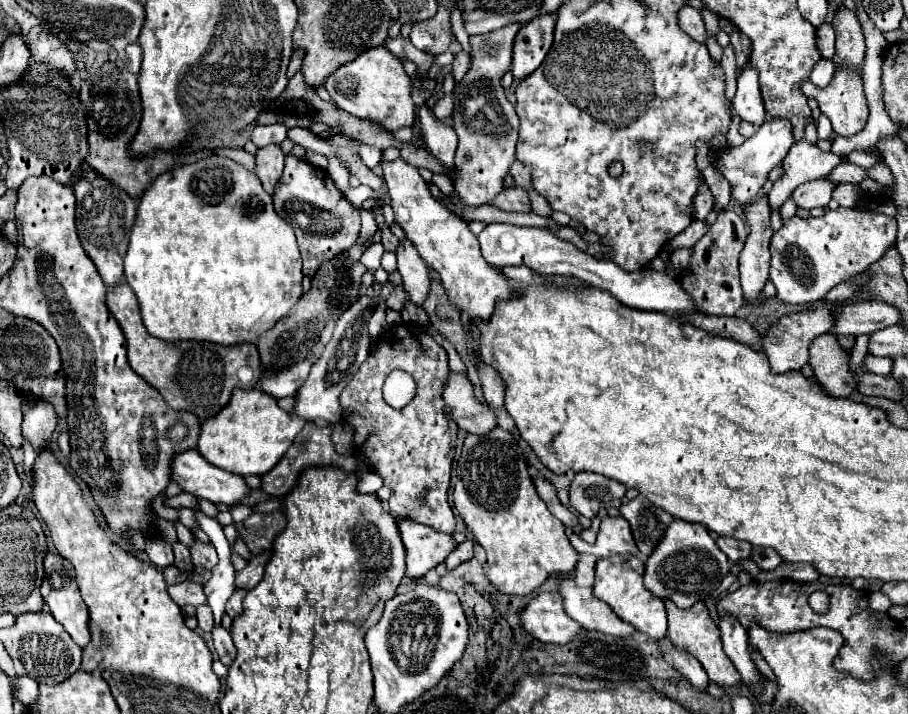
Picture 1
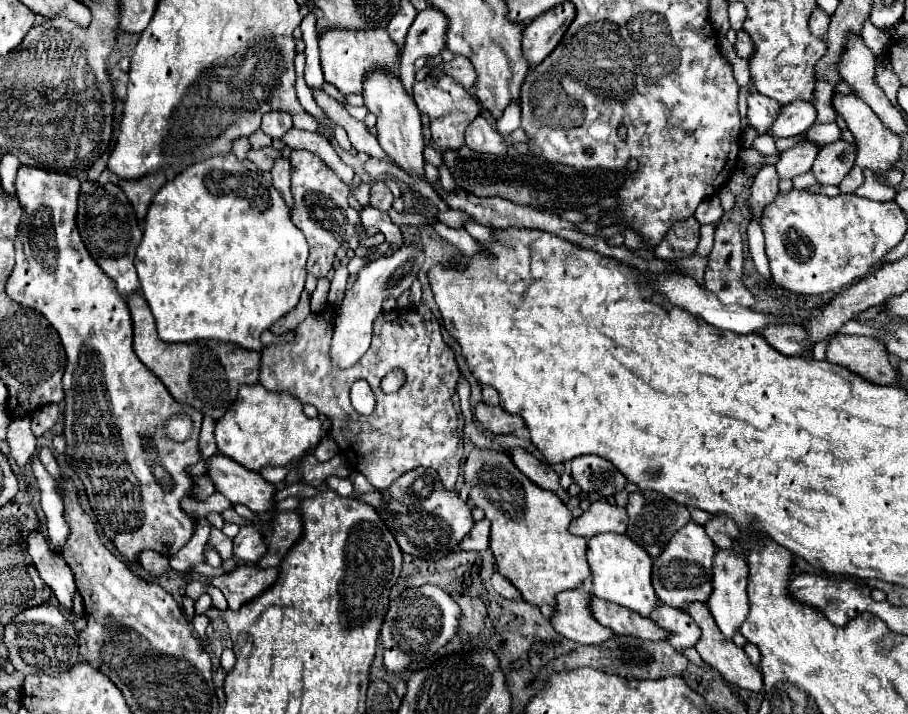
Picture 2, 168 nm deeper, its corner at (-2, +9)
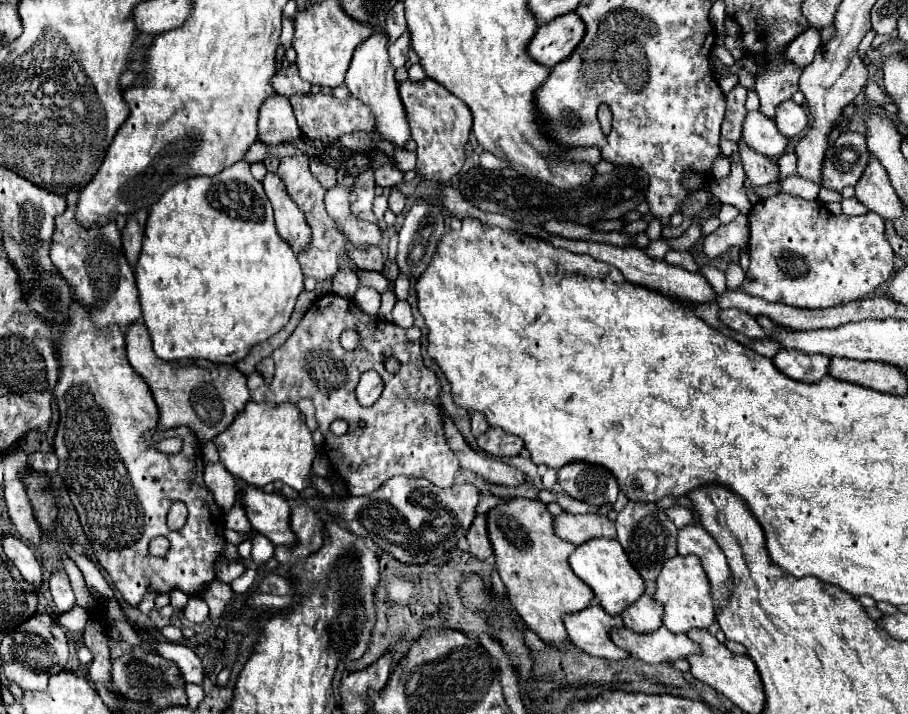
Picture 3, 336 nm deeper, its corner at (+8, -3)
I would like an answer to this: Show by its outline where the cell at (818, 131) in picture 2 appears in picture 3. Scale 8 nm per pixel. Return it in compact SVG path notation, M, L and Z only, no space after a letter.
M760 110L748 112L742 126L742 140L756 152L778 158L788 146L788 138L782 136L772 118L764 116Z

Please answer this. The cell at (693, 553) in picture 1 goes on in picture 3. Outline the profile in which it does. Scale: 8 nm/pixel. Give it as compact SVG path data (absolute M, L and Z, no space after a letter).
M680 556L664 562L660 576L656 578L654 600L664 606L664 626L672 632L688 632L692 628L708 628L714 620L714 606L708 590L708 578L700 566L698 556Z

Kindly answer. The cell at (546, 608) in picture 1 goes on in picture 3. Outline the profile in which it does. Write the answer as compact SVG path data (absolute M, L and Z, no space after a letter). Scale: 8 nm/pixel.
M590 604L576 614L564 616L568 642L590 656L600 656L606 660L622 660L628 656L628 652L614 646L608 636L608 632L618 624L622 626L622 618L608 616L598 604Z

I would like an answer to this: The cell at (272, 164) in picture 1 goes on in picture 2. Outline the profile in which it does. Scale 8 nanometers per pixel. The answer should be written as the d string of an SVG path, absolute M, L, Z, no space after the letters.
M286 158L276 160L276 164L274 164L274 168L270 172L272 172L274 188L284 196L286 204L290 208L294 208L294 198L292 198L292 192L290 192L290 164L288 164L288 160Z

